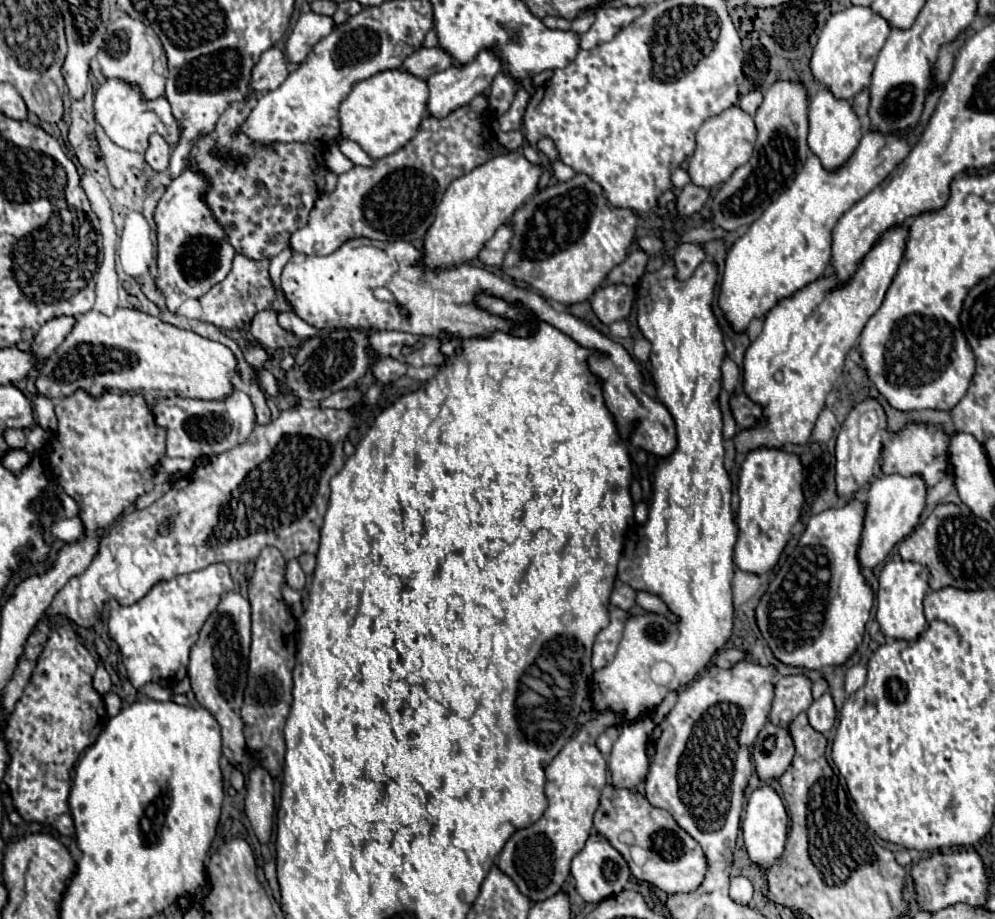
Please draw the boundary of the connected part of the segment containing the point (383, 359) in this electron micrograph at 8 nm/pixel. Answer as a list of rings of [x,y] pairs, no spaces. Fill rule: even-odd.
[[[379,356],[379,358],[375,360],[375,364],[373,364],[371,370],[373,370],[373,374],[375,374],[375,378],[377,378],[379,382],[389,384],[389,382],[395,382],[397,378],[405,376],[407,370],[409,370],[409,364],[399,362],[399,360],[391,358],[391,356]]]

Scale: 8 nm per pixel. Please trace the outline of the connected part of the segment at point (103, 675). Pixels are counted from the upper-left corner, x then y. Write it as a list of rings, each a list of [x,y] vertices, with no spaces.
[[[103,666],[97,668],[95,676],[93,676],[93,688],[101,694],[101,696],[107,696],[109,690],[111,690],[111,678],[107,674],[107,670]]]

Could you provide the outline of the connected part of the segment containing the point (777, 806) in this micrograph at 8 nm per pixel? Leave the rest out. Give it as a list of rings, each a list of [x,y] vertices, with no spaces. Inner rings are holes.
[[[761,786],[749,796],[747,808],[745,808],[745,818],[743,818],[743,838],[745,838],[745,848],[749,854],[749,862],[755,864],[759,870],[765,874],[783,858],[785,844],[787,844],[787,812],[785,806],[779,798],[779,794],[771,786]]]

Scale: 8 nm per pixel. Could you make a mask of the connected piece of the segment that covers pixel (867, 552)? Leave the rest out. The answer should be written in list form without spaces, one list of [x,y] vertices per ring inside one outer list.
[[[881,476],[875,482],[871,482],[865,498],[865,522],[857,552],[861,568],[877,568],[893,550],[893,546],[913,532],[925,508],[925,494],[927,490],[919,476]]]

